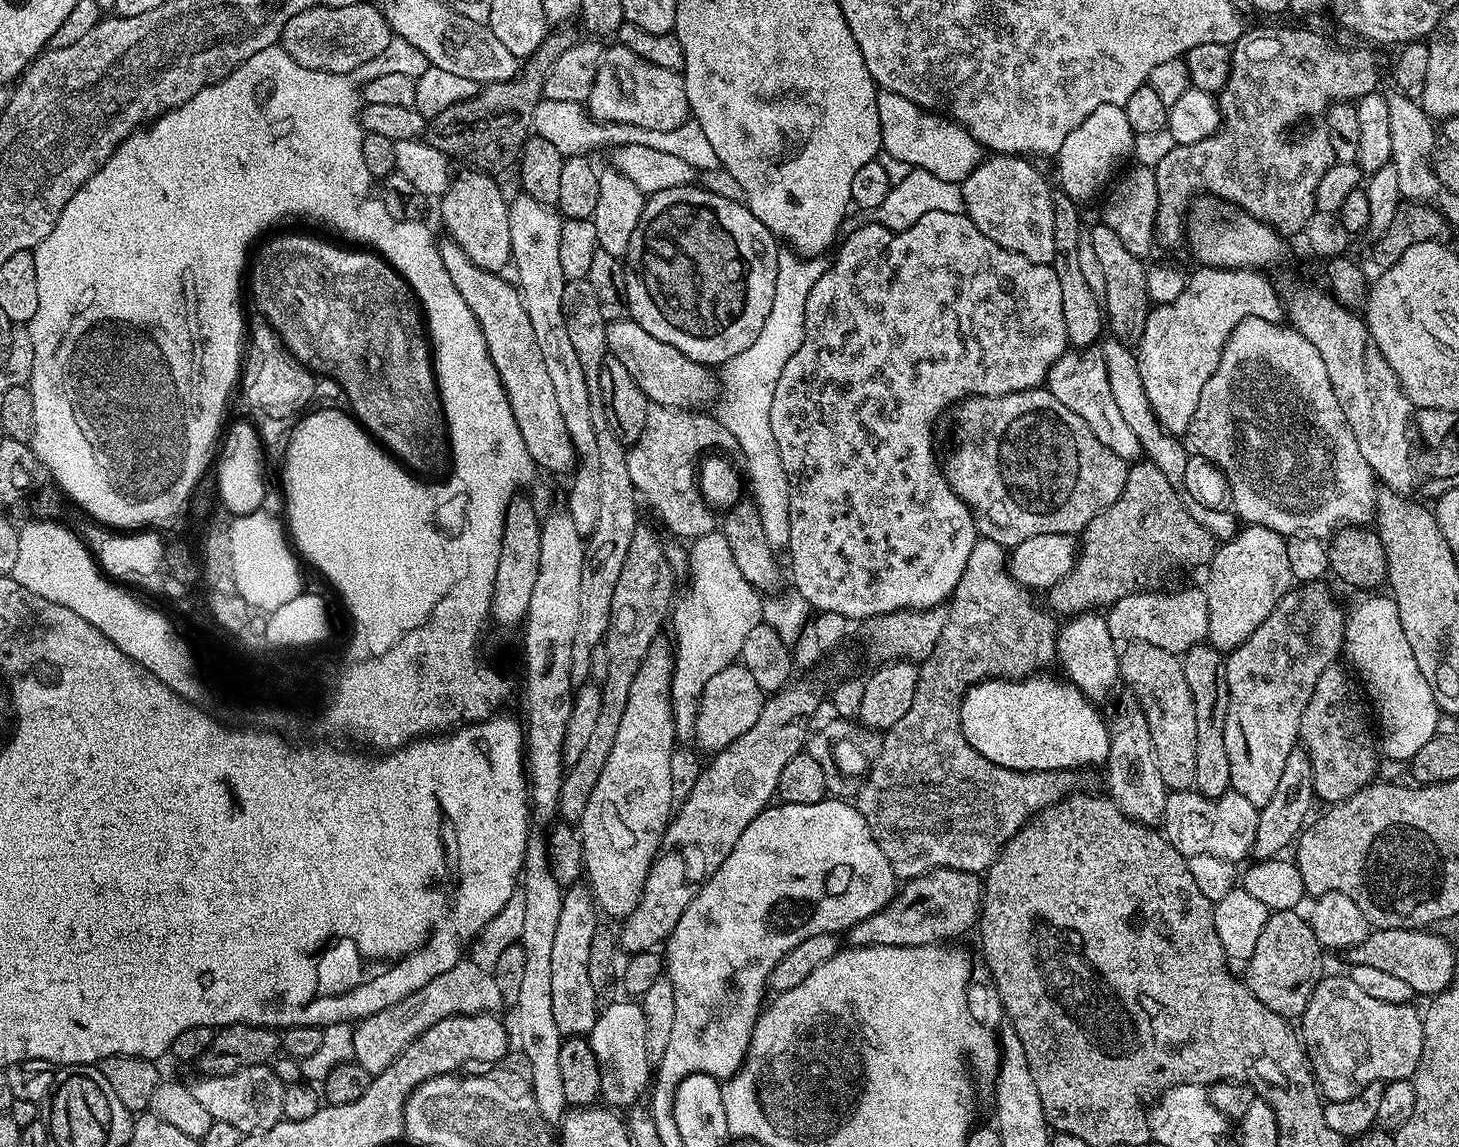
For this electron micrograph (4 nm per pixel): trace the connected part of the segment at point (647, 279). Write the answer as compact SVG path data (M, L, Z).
M687 186L666 189L649 195L644 202L642 218L638 218L638 226L634 230L634 238L630 238L626 257L626 290L628 291L628 311L631 319L654 334L658 342L666 342L666 346L674 346L674 350L682 350L686 358L705 366L722 366L730 358L742 354L746 346L751 346L754 338L762 334L762 326L766 326L766 318L770 318L770 310L774 306L774 278L778 278L778 241L772 232L748 209L747 204L738 200L718 198L718 194L707 192L703 186Z

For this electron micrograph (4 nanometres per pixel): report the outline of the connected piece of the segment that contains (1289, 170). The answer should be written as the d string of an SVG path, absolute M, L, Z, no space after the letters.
M1249 27L1240 37L1236 39L1234 47L1231 49L1232 65L1230 74L1226 78L1226 86L1218 94L1220 106L1220 129L1213 134L1202 138L1202 142L1193 144L1178 144L1162 158L1162 162L1154 165L1156 173L1156 185L1158 186L1158 210L1156 211L1156 239L1162 245L1172 248L1176 243L1183 241L1186 236L1184 215L1188 212L1188 207L1192 204L1192 199L1199 192L1209 192L1212 196L1217 196L1220 200L1229 200L1232 206L1239 211L1246 212L1255 220L1262 220L1270 225L1276 232L1285 238L1303 233L1305 226L1310 222L1310 218L1316 211L1316 191L1318 182L1322 182L1322 174L1330 170L1335 161L1336 155L1330 146L1330 130L1328 129L1328 107L1337 102L1355 102L1360 97L1377 91L1380 80L1380 60L1368 48L1335 48L1324 36L1319 36L1316 32L1311 32L1308 28L1252 28Z

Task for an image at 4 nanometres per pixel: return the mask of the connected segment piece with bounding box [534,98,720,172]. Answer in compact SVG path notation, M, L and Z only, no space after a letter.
M540 99L536 107L534 121L535 135L546 138L564 157L588 156L595 148L613 150L631 145L650 146L651 149L662 150L665 154L674 154L682 158L690 166L700 172L712 172L720 167L718 154L714 154L714 146L710 146L710 138L702 131L698 122L689 118L678 130L646 130L646 126L630 126L629 124L609 124L593 120L584 104L574 102L554 102Z

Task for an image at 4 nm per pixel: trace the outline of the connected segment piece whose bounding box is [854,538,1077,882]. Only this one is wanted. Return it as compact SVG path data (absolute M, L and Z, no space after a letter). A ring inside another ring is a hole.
M987 538L977 539L974 550L970 550L970 559L966 561L966 570L962 570L962 578L958 586L953 590L950 603L947 605L946 626L942 630L942 638L938 638L938 646L928 656L928 659L919 665L920 677L918 686L914 690L914 700L910 702L910 710L902 714L899 722L894 722L894 726L883 733L880 742L880 752L875 760L871 761L866 775L863 777L860 790L854 797L856 809L866 818L866 826L870 826L870 834L874 842L878 842L878 850L886 854L894 874L901 881L913 880L916 876L921 876L931 872L933 868L953 868L959 872L974 872L983 874L987 872L988 865L992 863L1000 848L1023 824L1028 823L1033 816L1036 816L1043 808L1049 808L1052 804L1063 800L1077 787L1075 771L1043 771L1043 772L1016 772L1014 769L1004 769L1000 765L992 764L982 754L975 752L966 742L966 738L960 729L960 703L962 698L970 691L975 684L980 684L983 680L1019 680L1033 674L1040 674L1045 671L1048 663L1056 660L1056 634L1058 631L1057 621L1051 611L1039 608L1032 601L1033 593L1024 585L1016 581L1006 567L1006 550L998 542Z

